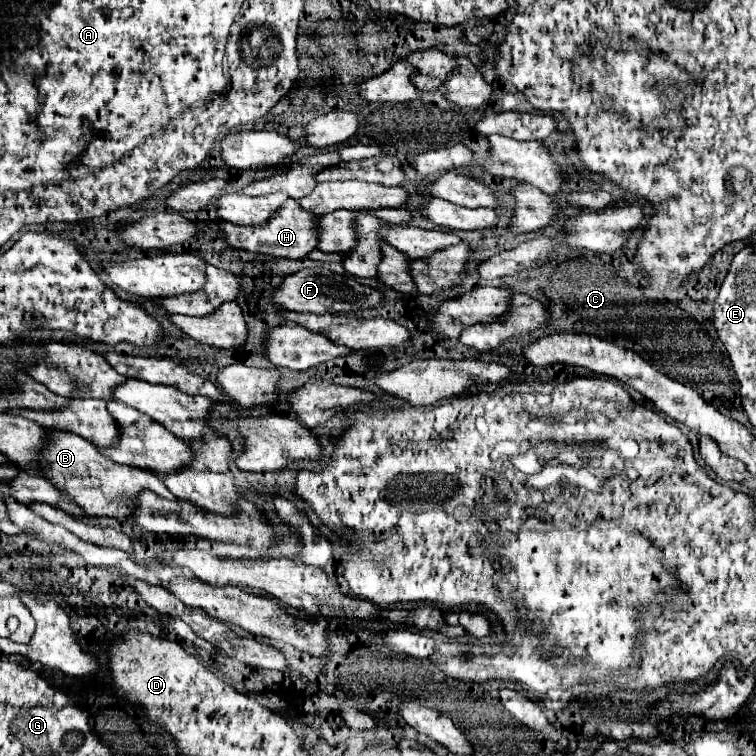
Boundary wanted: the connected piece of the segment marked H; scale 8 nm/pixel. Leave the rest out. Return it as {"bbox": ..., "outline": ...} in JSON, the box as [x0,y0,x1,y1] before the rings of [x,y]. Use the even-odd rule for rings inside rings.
{"bbox":[219,198,317,260],"outline":[[[287,198],[273,216],[265,224],[259,226],[237,226],[229,224],[225,220],[219,220],[219,232],[223,240],[235,248],[235,250],[247,250],[247,252],[257,252],[257,254],[269,254],[275,258],[293,258],[293,260],[303,260],[311,250],[317,246],[317,232],[313,232],[313,220],[315,216],[311,212],[305,212],[303,208],[297,208],[297,202],[293,198]]]}

